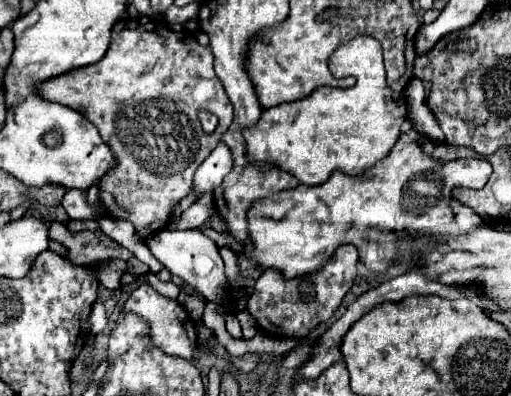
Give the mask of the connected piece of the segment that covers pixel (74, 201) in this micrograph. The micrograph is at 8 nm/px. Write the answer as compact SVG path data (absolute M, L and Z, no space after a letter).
M68 190L64 194L62 206L64 206L66 214L76 220L86 220L86 218L92 218L92 214L94 214L94 210L86 202L86 192L80 192L80 190Z

